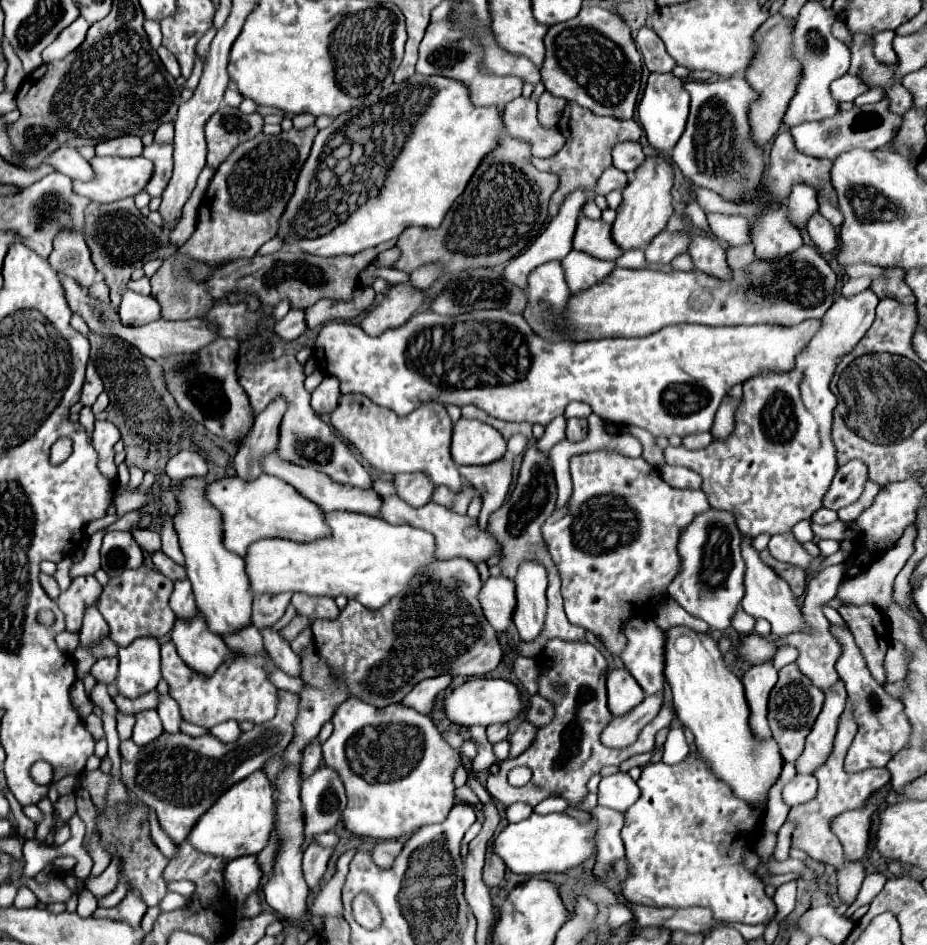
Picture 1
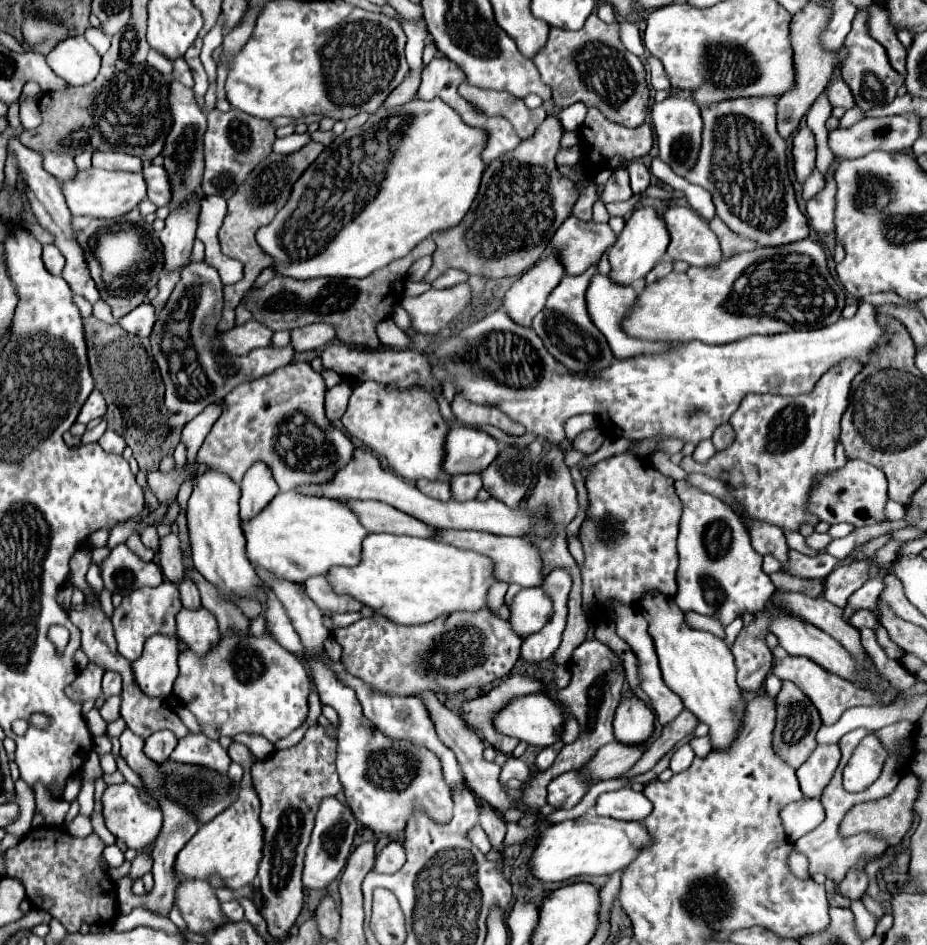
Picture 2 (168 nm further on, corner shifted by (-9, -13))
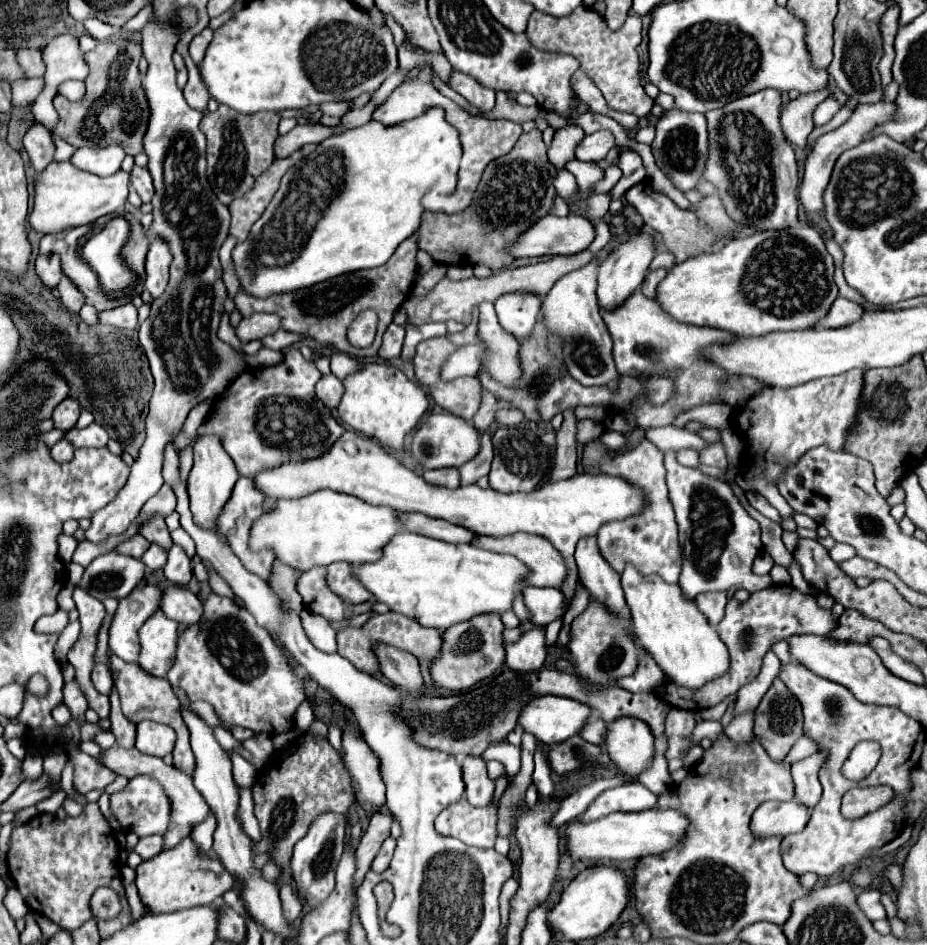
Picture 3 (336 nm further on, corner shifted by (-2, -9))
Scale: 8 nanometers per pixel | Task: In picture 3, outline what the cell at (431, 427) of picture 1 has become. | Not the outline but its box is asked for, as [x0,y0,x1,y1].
[338,361,428,449]

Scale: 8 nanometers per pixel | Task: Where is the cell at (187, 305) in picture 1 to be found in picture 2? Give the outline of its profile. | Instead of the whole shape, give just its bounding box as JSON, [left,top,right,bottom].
[219,141,325,331]

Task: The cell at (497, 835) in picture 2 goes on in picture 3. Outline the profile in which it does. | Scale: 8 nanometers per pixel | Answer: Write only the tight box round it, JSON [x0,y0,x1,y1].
[462,755,494,805]

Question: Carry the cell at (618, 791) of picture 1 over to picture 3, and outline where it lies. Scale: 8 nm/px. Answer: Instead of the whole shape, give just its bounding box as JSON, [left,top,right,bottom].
[582,781,658,821]

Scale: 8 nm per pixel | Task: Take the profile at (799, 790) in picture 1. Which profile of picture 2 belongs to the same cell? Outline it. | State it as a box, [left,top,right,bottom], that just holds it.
[781,797,825,841]

